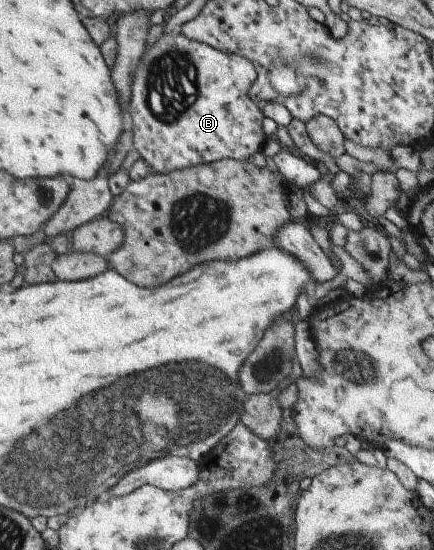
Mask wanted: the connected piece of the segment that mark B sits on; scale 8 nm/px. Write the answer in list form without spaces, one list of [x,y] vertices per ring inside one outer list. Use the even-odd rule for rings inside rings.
[[[179,30],[172,34],[159,38],[155,44],[150,44],[142,57],[135,83],[133,86],[131,105],[128,110],[128,125],[132,127],[134,136],[134,147],[140,156],[151,166],[152,171],[159,175],[165,175],[174,171],[184,171],[190,167],[201,166],[206,163],[213,163],[224,159],[236,159],[246,161],[252,154],[260,152],[267,138],[264,136],[264,114],[258,108],[258,103],[250,96],[249,90],[257,82],[257,70],[251,60],[240,55],[230,55],[212,48],[210,45],[193,41],[185,37]]]

